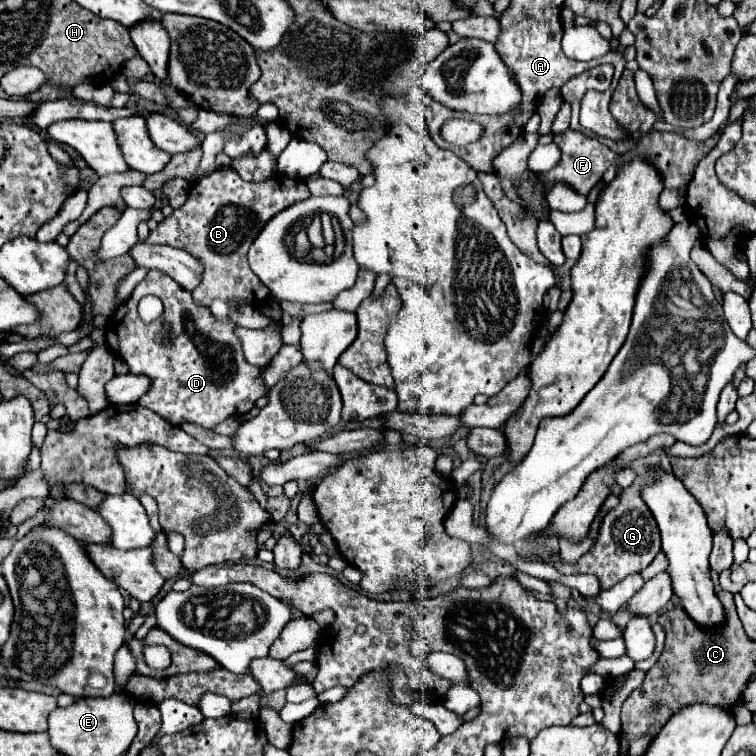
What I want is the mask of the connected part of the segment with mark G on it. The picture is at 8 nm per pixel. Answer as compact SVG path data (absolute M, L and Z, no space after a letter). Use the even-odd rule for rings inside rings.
M639 473L635 483L623 489L623 495L619 497L621 503L611 513L607 513L601 523L595 547L577 565L565 565L559 557L555 557L555 567L559 569L559 573L593 573L599 577L601 589L609 589L627 575L643 571L655 559L655 555L661 551L661 533L653 513L641 499L641 489L647 487L647 483L655 483L655 477L651 477L649 473Z

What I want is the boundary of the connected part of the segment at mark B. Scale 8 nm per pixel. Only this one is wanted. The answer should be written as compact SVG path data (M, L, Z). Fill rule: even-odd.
M233 167L217 169L211 175L201 177L191 187L185 205L165 217L155 231L147 235L145 243L179 247L201 261L203 279L201 285L193 291L197 305L209 307L213 299L251 305L257 299L263 283L249 269L249 245L273 215L291 203L297 203L299 199L307 199L309 195L311 193L303 179L289 179L281 175L261 183L249 183L243 181Z

